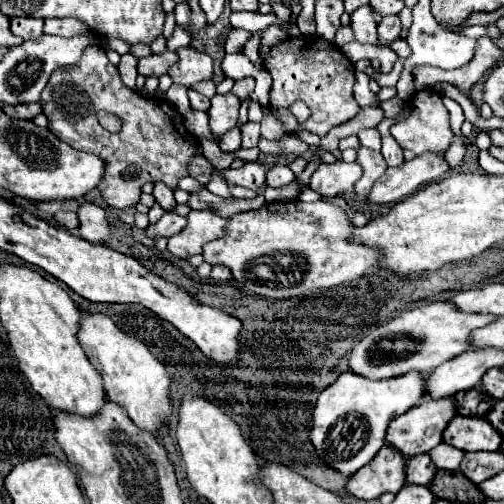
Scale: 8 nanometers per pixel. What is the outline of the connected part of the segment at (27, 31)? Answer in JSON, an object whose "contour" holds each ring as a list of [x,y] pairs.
{"contour":[[[13,17],[11,19],[11,31],[23,39],[33,39],[43,33],[43,19],[33,17]]]}

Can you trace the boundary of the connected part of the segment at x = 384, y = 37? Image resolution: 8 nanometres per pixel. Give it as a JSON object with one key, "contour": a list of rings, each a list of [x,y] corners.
{"contour":[[[385,15],[383,21],[377,27],[377,33],[381,37],[381,45],[389,45],[391,41],[399,39],[399,33],[401,33],[401,19],[399,19],[399,15]]]}

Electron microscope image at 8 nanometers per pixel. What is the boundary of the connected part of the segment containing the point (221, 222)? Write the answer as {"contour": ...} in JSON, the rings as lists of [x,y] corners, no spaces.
{"contour":[[[191,211],[187,215],[187,221],[189,225],[181,233],[169,237],[169,245],[167,245],[169,253],[179,259],[189,259],[201,253],[205,243],[223,235],[227,219],[217,217],[211,211]]]}

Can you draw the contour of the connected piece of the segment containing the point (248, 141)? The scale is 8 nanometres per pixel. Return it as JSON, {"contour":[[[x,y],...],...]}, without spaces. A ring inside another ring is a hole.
{"contour":[[[245,123],[241,131],[243,131],[243,141],[241,141],[243,147],[255,147],[259,143],[261,133],[259,133],[259,125],[257,123]]]}

